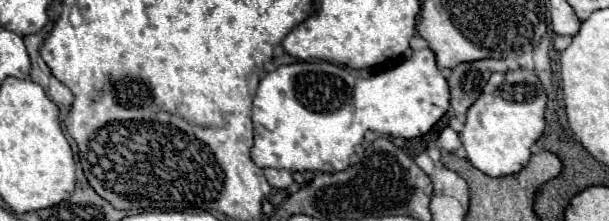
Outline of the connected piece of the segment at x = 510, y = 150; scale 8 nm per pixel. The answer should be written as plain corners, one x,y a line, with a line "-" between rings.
516,69
516,71
506,71
506,73
492,73
492,77
488,79
488,83
484,85
480,97
474,101
474,105
468,109
468,117
466,117
466,125
460,133
460,139
464,143
464,149
468,153
470,163
480,169
482,173
490,175
490,177
502,177
502,175
514,175
520,169
526,167
528,159
530,159
530,147
536,143
536,139
542,135
546,119
544,119
544,111
546,111
546,103
548,103
548,95
536,75
536,71
532,69

